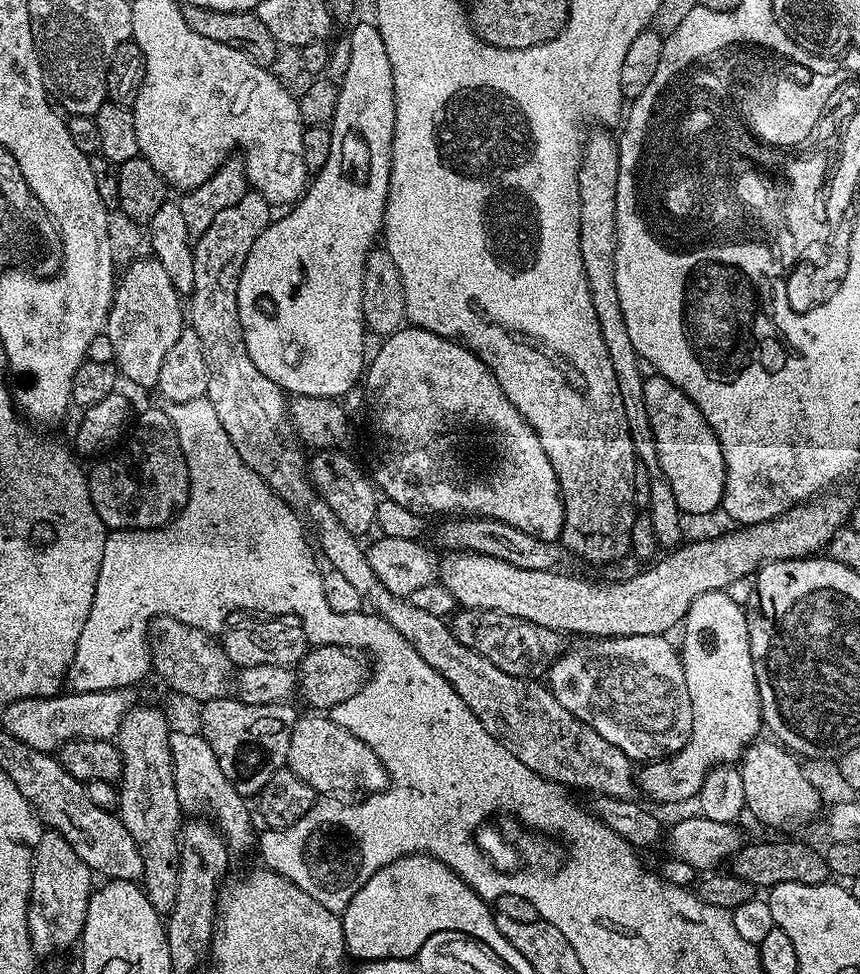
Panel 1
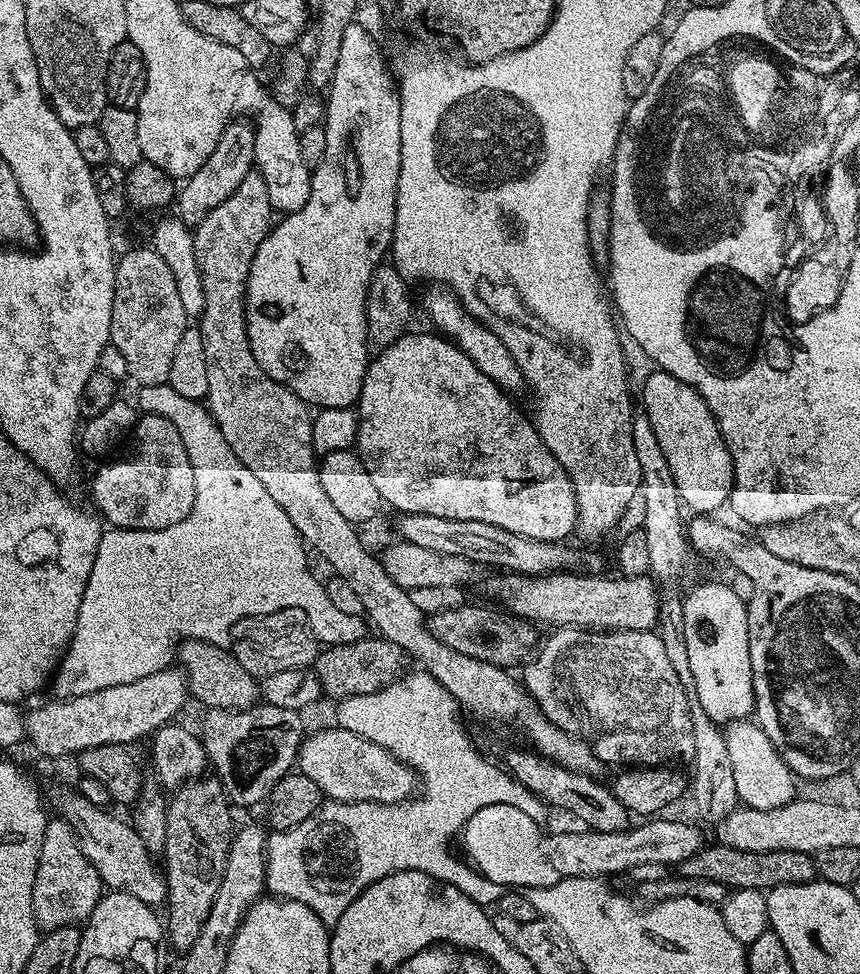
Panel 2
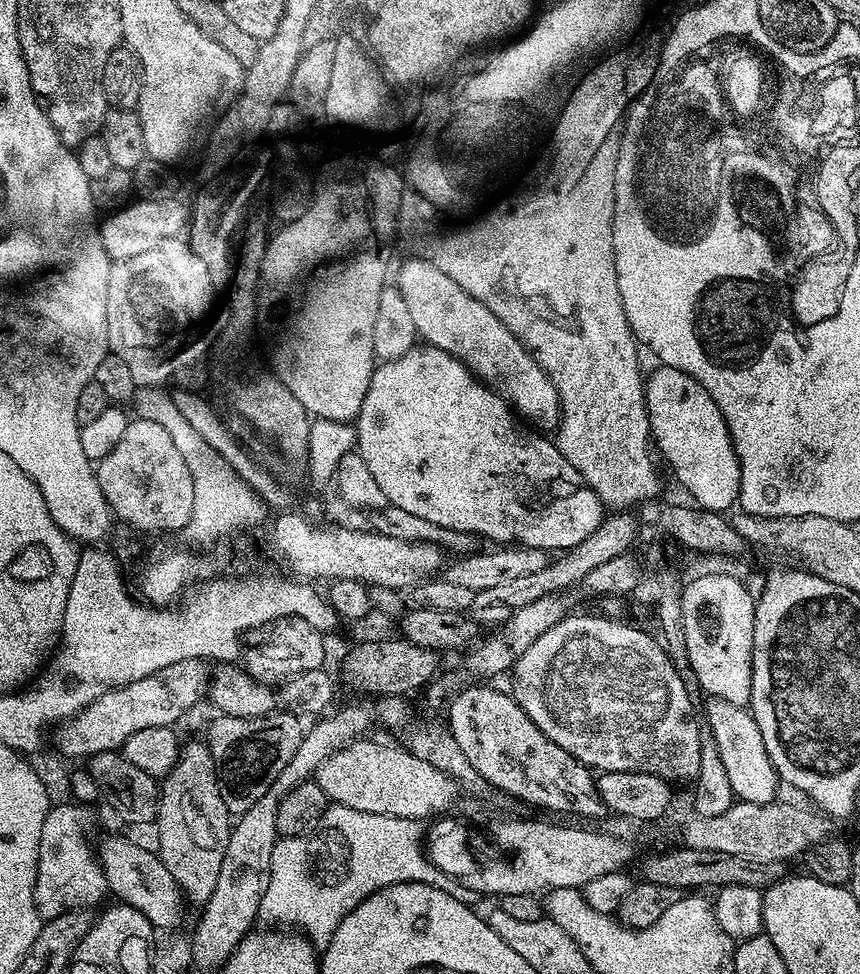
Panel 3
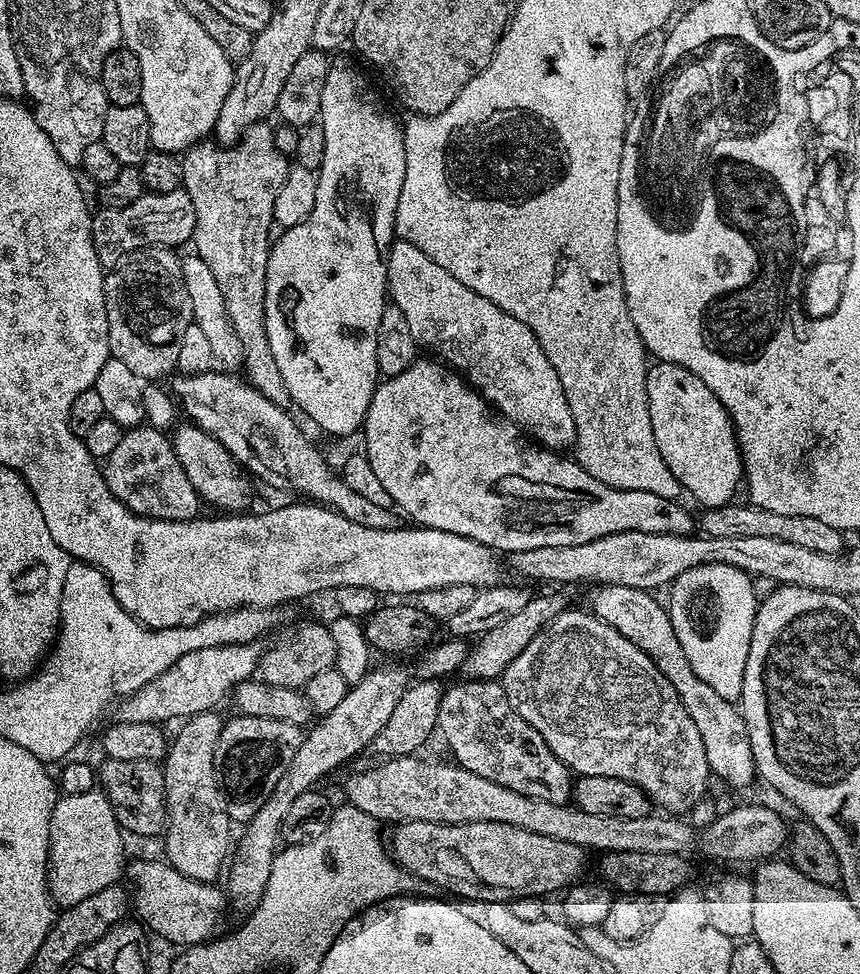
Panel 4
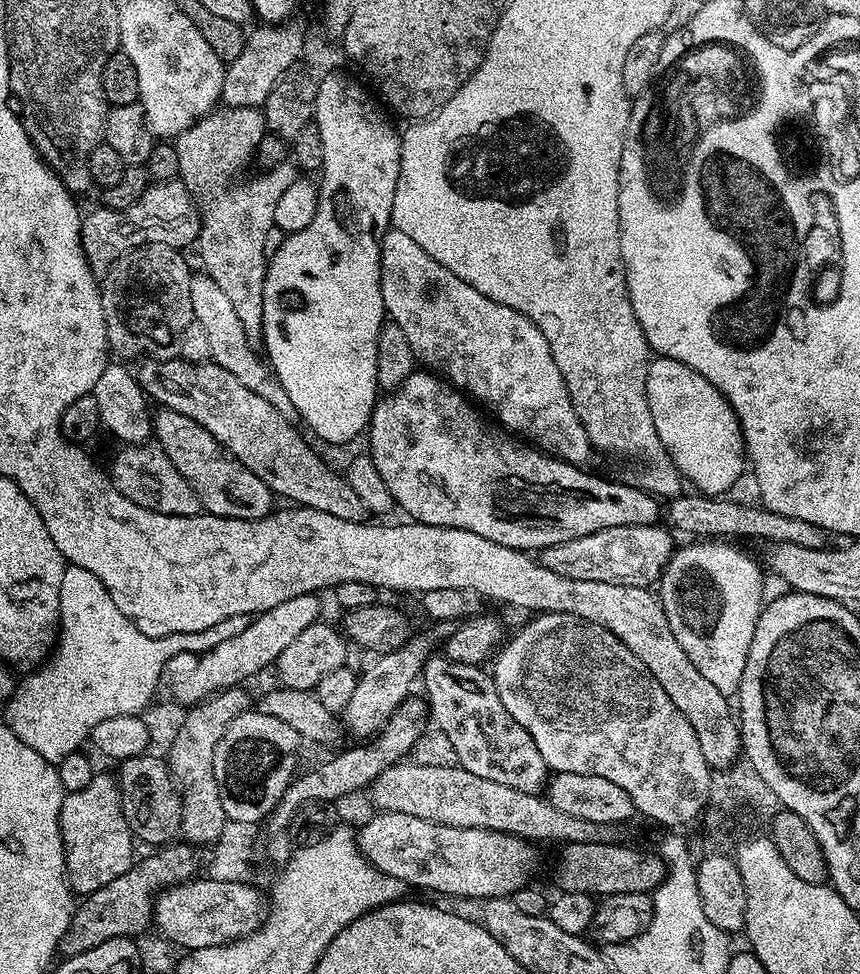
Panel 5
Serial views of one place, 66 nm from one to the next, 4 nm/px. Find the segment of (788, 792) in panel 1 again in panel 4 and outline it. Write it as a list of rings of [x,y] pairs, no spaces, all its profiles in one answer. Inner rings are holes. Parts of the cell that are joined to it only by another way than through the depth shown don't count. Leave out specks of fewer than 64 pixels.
[[[607,584],[597,587],[592,596],[590,611],[602,622],[606,622],[618,634],[630,638],[634,646],[638,646],[662,670],[662,674],[674,686],[682,706],[686,706],[686,714],[694,718],[694,726],[702,734],[702,746],[706,746],[706,762],[708,771],[713,777],[725,780],[732,788],[744,788],[753,779],[757,779],[756,763],[750,750],[750,738],[744,725],[743,715],[733,701],[722,698],[722,694],[714,694],[714,689],[706,686],[698,674],[689,666],[686,654],[682,650],[682,642],[678,642],[678,634],[674,634],[674,626],[668,617],[668,609],[663,603],[655,600],[651,591],[630,586]]]

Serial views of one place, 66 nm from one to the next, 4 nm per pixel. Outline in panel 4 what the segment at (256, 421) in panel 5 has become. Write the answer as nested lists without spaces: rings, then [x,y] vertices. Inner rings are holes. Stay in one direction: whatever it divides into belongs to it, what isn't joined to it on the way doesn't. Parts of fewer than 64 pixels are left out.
[[[213,370],[193,376],[177,375],[170,392],[179,407],[180,404],[184,407],[188,415],[185,417],[217,439],[245,473],[272,488],[285,488],[288,492],[297,492],[300,495],[297,497],[323,504],[342,514],[342,518],[358,522],[358,526],[370,526],[370,530],[401,527],[401,517],[392,508],[374,506],[374,502],[346,486],[343,475],[324,461],[323,454],[312,445],[311,438],[284,413],[281,405],[270,402],[239,375],[231,376],[228,370],[220,371],[224,372]]]

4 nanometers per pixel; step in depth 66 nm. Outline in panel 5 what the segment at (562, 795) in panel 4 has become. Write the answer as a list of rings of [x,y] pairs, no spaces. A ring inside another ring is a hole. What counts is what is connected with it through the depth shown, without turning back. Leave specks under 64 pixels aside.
[[[433,654],[423,668],[423,682],[429,713],[440,720],[438,726],[450,738],[459,767],[478,774],[478,778],[510,786],[510,790],[537,794],[545,791],[550,779],[548,764],[538,746],[534,746],[534,738],[510,718],[510,710],[506,710],[502,698],[498,698],[496,683],[483,667],[454,664],[449,656]]]

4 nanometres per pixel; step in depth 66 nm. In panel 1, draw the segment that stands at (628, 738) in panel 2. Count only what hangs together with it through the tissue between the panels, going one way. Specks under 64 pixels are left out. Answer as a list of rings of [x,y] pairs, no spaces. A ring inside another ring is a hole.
[[[667,635],[614,636],[611,638],[588,638],[583,642],[576,642],[573,648],[571,645],[567,650],[561,652],[560,657],[552,663],[551,668],[547,669],[547,687],[551,688],[554,698],[558,698],[558,702],[560,702],[570,714],[574,714],[576,720],[581,720],[586,726],[598,730],[598,734],[600,734],[606,742],[610,742],[610,746],[616,746],[618,750],[622,750],[622,754],[626,754],[629,760],[633,762],[651,762],[665,759],[683,750],[692,733],[692,723],[694,722],[692,703],[690,702],[690,690],[686,690],[684,661],[681,653],[678,651],[677,645],[675,648],[668,639],[669,637]]]

